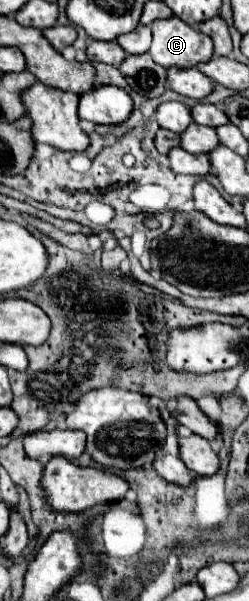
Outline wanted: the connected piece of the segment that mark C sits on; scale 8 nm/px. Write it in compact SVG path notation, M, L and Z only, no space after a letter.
M172 16L166 20L154 20L152 28L152 46L150 56L160 66L178 66L192 68L200 62L212 58L212 40L194 26Z

